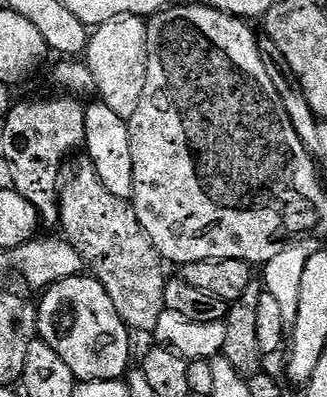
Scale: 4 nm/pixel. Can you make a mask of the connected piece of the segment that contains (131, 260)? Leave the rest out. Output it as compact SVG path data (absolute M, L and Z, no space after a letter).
M80 155L63 170L59 203L59 228L64 229L63 236L80 252L80 257L90 270L91 276L100 281L102 287L106 287L106 295L110 295L125 325L129 330L136 332L137 329L140 333L151 334L158 327L158 315L162 315L165 310L163 291L166 282L166 274L164 275L166 265L154 243L146 235L142 223L138 223L138 215L132 210L131 201L118 199L118 195L111 193L102 184L102 179L98 179L98 171L94 171L94 163L87 155Z

